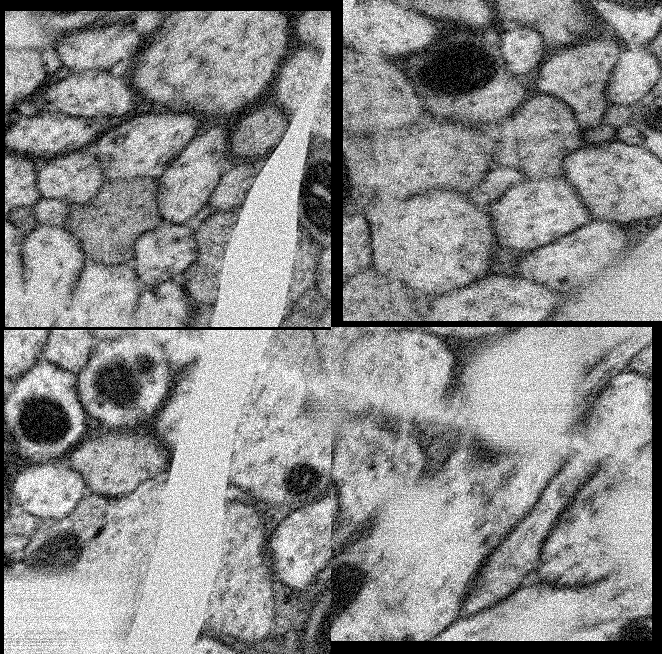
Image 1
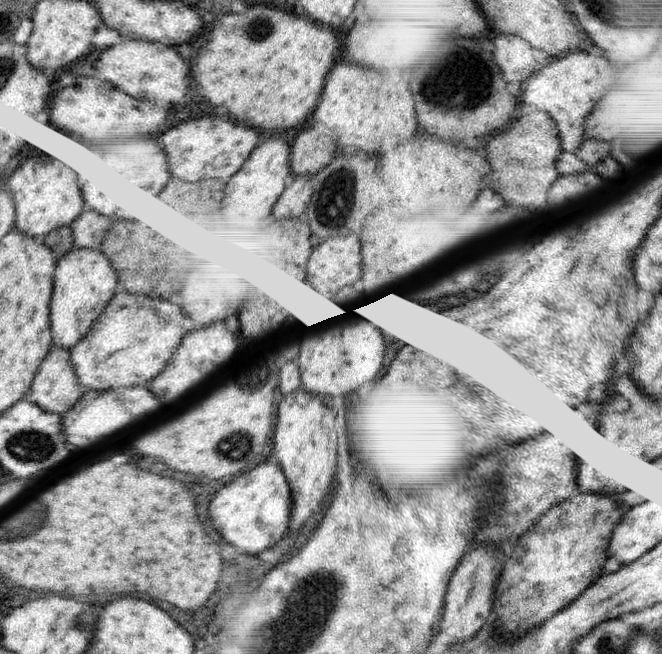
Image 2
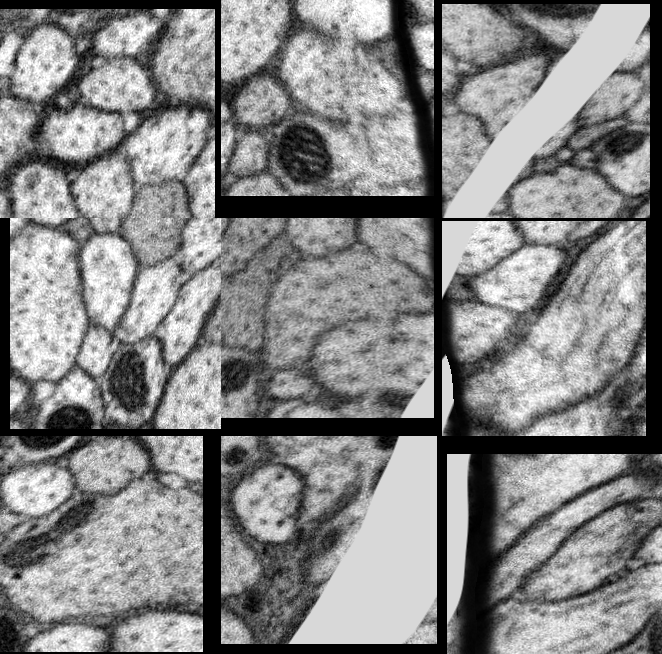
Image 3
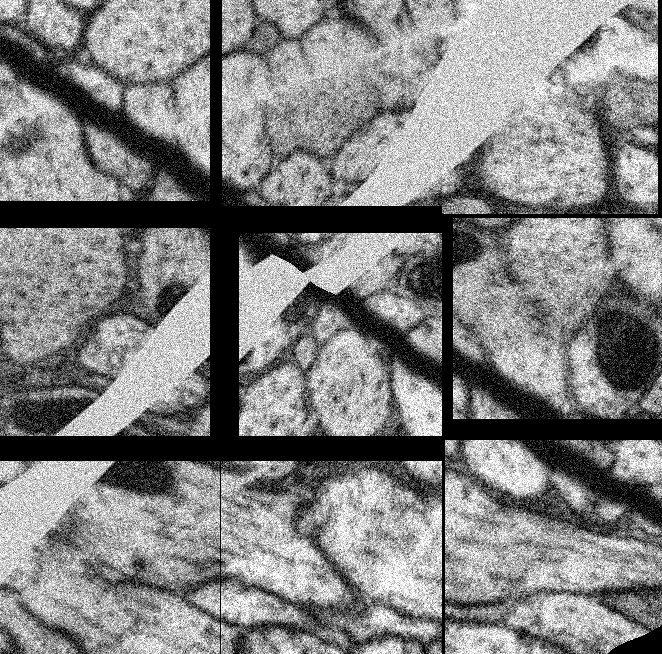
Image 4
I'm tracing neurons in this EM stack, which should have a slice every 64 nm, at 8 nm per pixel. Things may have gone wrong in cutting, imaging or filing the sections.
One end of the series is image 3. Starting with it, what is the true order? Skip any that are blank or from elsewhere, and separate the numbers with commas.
3, 1, 4, 2

